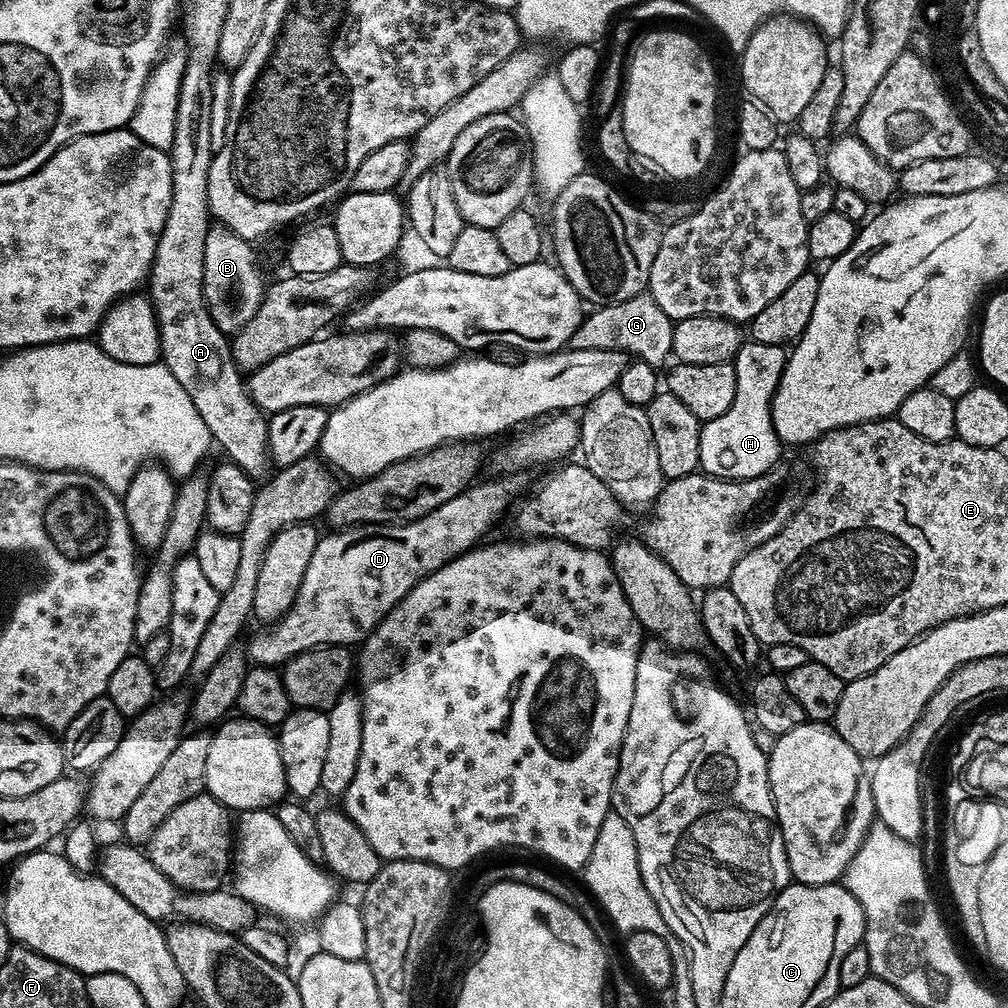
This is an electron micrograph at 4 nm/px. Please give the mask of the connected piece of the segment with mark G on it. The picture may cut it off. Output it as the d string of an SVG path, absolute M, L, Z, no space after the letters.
M641 294L634 298L626 298L626 302L606 304L589 311L580 321L570 344L578 350L609 348L626 352L656 366L659 365L660 356L669 355L673 327L674 321L666 314L662 314L662 306L658 306L658 302L654 302L652 296Z

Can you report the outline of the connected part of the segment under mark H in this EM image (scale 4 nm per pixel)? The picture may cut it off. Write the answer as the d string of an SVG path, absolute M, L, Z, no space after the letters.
M747 339L740 345L738 354L732 363L735 366L736 394L730 410L718 418L705 421L701 425L699 436L699 460L701 471L705 475L716 476L724 480L749 480L760 477L781 461L780 452L784 450L777 431L774 430L771 402L780 385L785 370L787 349L783 345L758 342Z

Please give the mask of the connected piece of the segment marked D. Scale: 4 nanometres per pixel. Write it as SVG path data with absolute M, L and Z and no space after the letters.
M500 474L495 477L497 480L473 483L462 494L450 498L450 502L442 502L438 510L430 510L430 514L405 524L362 524L333 531L333 536L321 535L318 546L314 546L314 558L310 558L310 566L306 566L306 578L302 578L302 586L298 590L298 598L294 598L294 606L281 620L277 620L267 630L260 630L264 632L258 633L249 642L248 648L246 647L249 661L256 666L283 666L299 652L311 648L353 646L352 644L359 645L367 640L380 619L398 601L406 598L406 594L410 594L418 581L446 566L446 562L477 547L487 537L484 535L499 522L500 515L508 507L509 511L525 491L524 480L520 476L523 475Z

